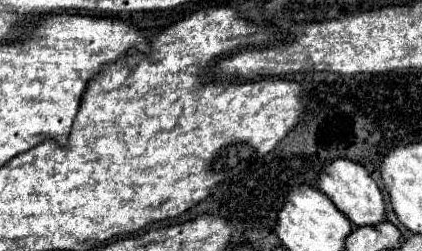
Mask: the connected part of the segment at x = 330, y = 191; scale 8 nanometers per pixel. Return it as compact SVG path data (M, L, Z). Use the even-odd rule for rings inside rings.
M335 159L329 165L325 165L323 173L319 175L319 189L337 205L337 209L357 227L373 227L381 221L385 221L385 201L377 187L377 183L369 177L369 173L347 159Z

